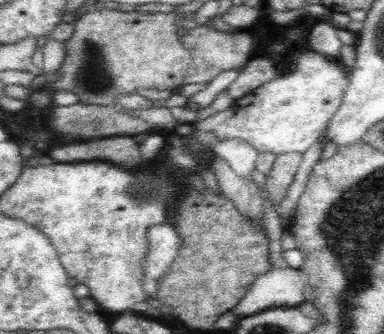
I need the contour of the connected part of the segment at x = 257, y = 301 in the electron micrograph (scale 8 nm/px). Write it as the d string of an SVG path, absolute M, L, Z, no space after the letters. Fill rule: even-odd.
M272 267L258 275L248 292L231 310L238 318L269 308L297 306L306 301L305 276L298 268Z

